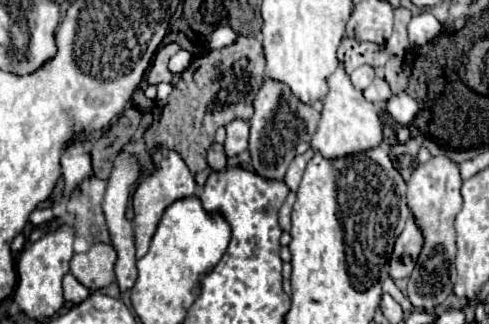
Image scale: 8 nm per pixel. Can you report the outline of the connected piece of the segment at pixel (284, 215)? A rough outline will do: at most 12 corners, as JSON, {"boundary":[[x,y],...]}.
{"boundary":[[295,194],[287,196],[279,210],[279,224],[285,232],[291,230],[291,210]]}

